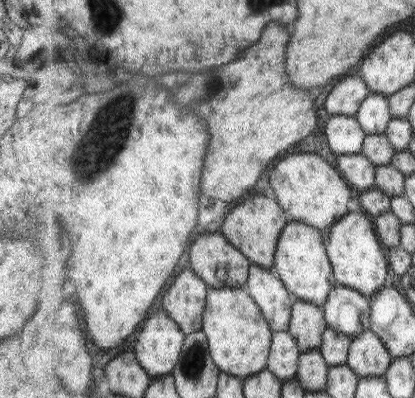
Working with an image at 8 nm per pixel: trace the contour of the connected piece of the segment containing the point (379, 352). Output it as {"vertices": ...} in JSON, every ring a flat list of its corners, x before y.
{"vertices":[[373,329,355,336,348,364,362,377,386,377,397,357]]}

